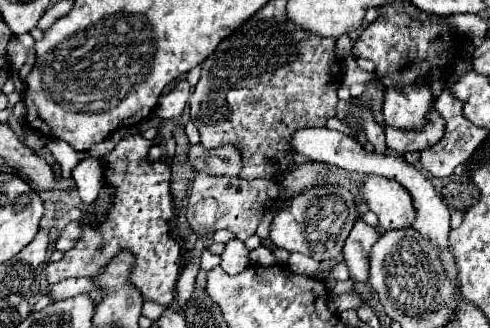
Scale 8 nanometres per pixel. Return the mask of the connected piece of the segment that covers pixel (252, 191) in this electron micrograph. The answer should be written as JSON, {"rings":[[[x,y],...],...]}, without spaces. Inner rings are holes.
{"rings":[[[198,173],[194,183],[192,183],[192,197],[188,201],[188,223],[194,233],[198,235],[208,235],[218,229],[228,229],[232,231],[240,241],[252,237],[256,233],[256,227],[260,219],[264,217],[266,209],[272,205],[272,201],[278,199],[278,183],[272,179],[238,179],[238,177],[228,177],[228,175],[208,175],[208,173]],[[206,197],[214,197],[218,201],[218,217],[212,227],[200,227],[194,221],[194,205]]]}

